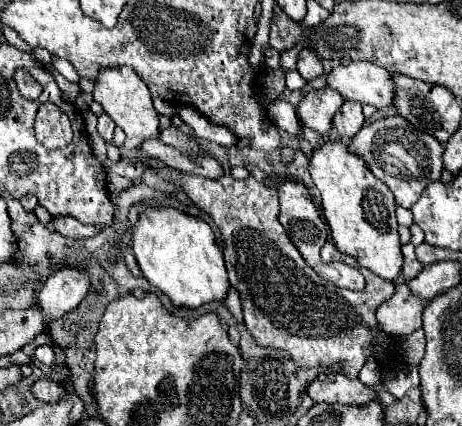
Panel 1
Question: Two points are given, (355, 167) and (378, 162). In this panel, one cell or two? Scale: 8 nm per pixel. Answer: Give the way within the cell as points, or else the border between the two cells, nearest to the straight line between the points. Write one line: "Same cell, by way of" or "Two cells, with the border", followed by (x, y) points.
Two cells, with the border (348, 141), (351, 152), (362, 156), (370, 171), (382, 183), (389, 186), (389, 190), (393, 193), (396, 200), (396, 205)

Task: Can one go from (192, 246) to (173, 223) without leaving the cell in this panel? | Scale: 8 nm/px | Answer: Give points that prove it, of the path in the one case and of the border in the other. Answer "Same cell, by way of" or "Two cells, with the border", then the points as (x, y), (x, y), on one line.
Same cell, by way of (191, 249), (182, 233)

